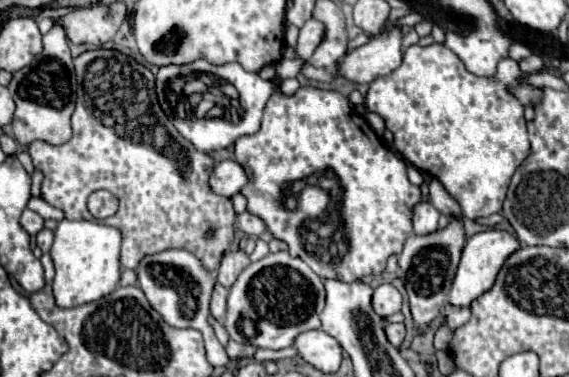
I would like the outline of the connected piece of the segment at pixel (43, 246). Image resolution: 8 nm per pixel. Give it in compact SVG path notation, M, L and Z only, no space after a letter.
M43 229L43 231L37 233L37 247L39 247L43 253L49 253L51 243L53 243L53 231L51 231L51 229Z

